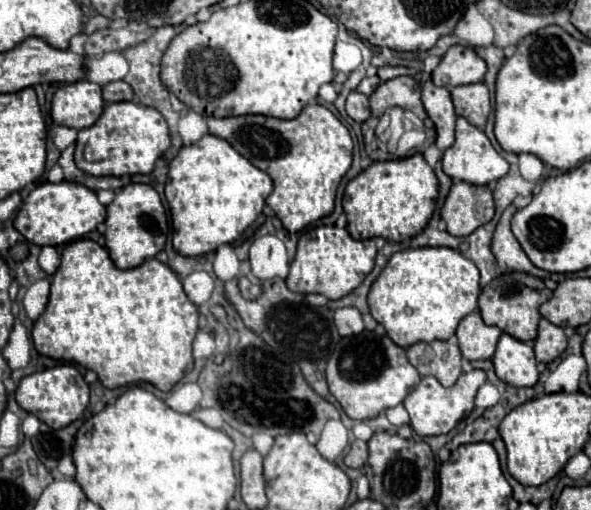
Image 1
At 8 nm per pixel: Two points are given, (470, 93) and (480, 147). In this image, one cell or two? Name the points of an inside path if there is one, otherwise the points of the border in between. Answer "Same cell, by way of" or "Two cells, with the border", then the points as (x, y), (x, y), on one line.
Two cells, with the border (458, 117), (462, 116), (463, 118), (466, 118), (471, 124), (473, 124), (473, 126), (477, 126), (477, 128), (483, 129)

